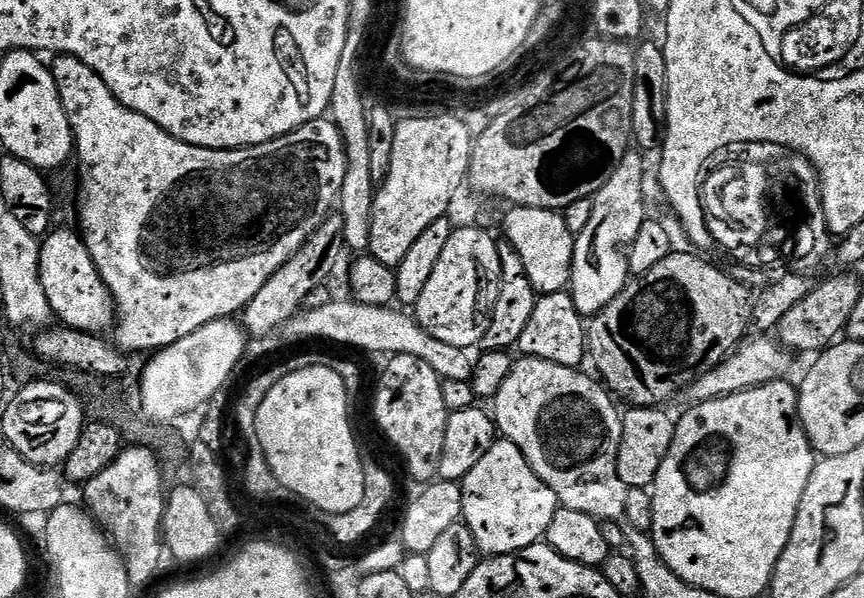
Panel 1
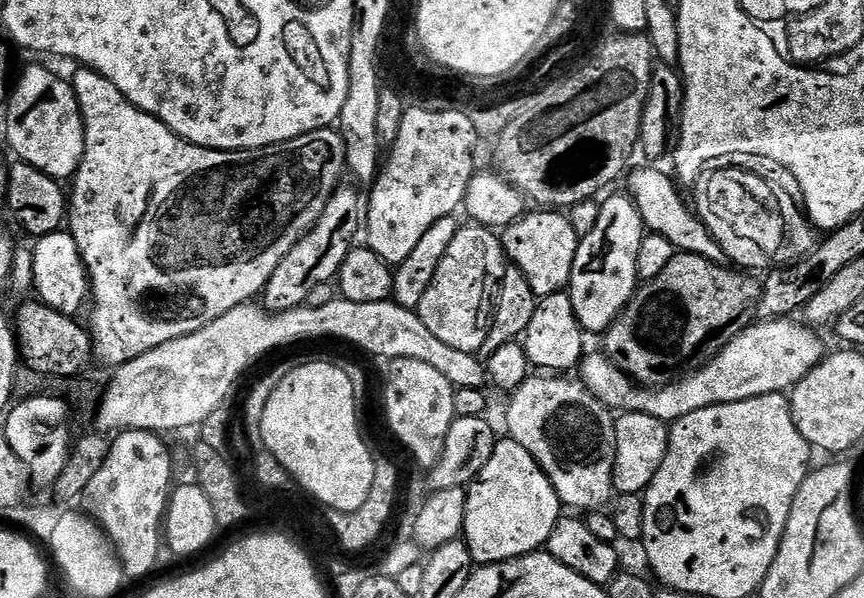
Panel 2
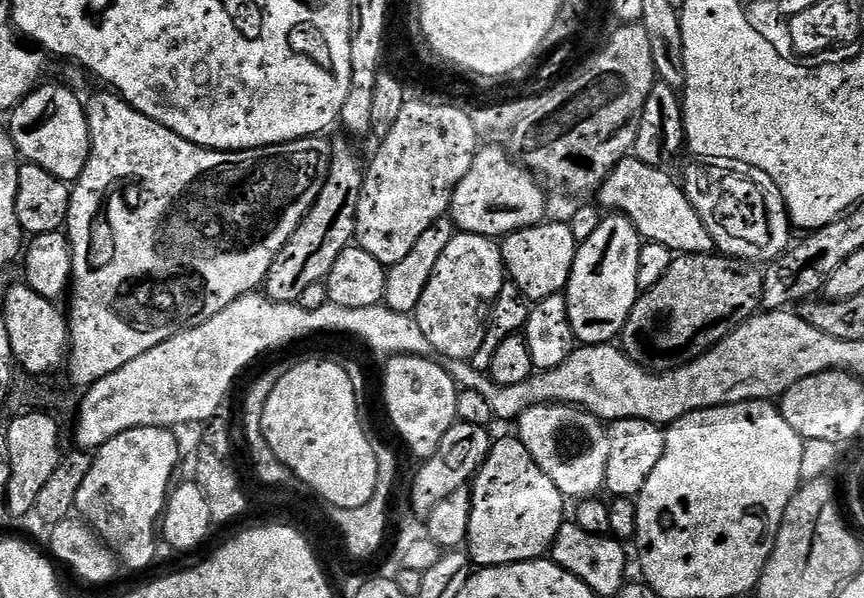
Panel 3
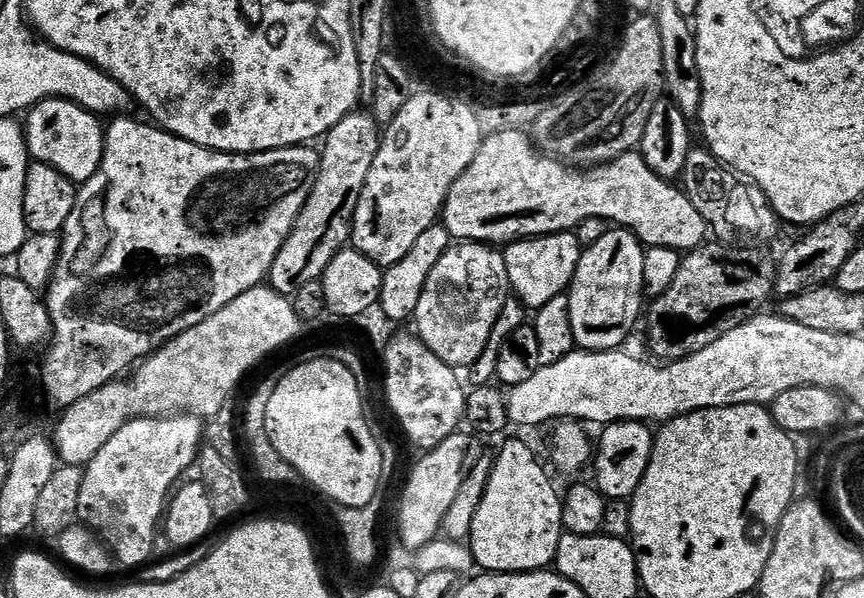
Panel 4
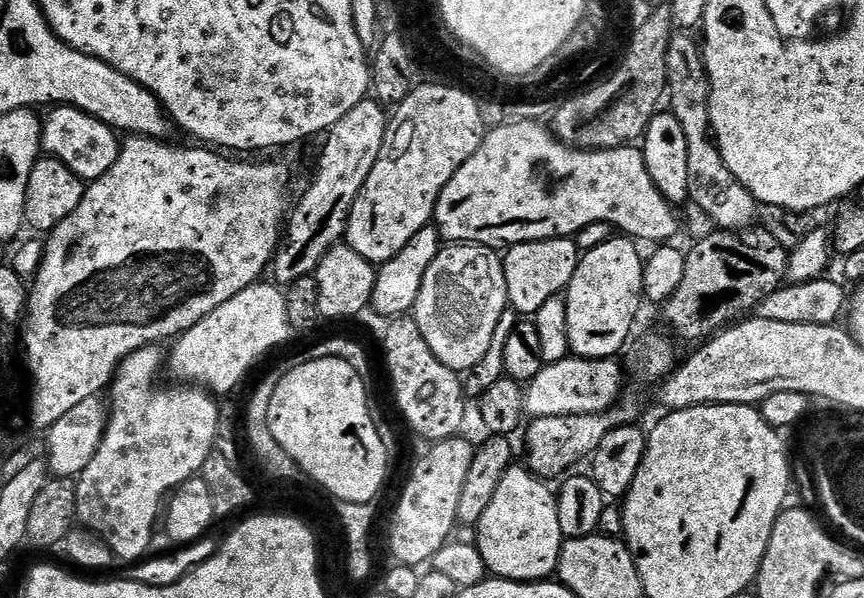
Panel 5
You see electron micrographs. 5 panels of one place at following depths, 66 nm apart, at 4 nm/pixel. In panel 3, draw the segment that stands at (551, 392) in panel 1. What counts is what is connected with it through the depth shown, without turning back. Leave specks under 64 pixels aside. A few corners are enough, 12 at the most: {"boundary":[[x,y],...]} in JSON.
{"boundary":[[538,404],[518,438],[567,499],[600,494],[607,425],[575,404]]}

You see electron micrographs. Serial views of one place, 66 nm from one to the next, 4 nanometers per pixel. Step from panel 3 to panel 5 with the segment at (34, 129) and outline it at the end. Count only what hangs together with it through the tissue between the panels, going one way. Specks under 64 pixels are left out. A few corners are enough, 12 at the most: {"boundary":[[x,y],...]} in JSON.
{"boundary":[[77,108],[42,120],[40,147],[78,178],[102,178],[122,147]]}

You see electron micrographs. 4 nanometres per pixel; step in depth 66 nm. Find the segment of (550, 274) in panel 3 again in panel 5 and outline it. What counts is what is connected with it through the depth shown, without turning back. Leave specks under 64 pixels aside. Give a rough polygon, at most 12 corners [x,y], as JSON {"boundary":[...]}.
{"boundary":[[572,238],[502,256],[511,311],[535,317],[578,270]]}

